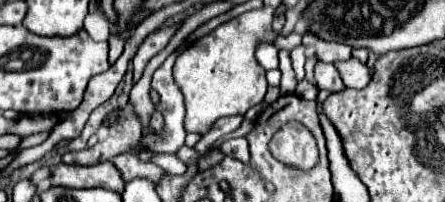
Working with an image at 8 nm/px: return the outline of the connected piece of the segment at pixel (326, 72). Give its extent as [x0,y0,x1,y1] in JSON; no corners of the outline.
[314,62,344,92]

